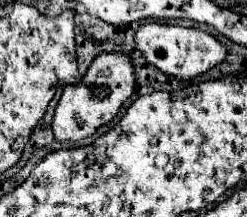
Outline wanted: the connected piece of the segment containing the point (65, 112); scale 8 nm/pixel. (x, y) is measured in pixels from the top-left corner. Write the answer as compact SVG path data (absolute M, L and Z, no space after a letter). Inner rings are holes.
M102 52L94 58L92 66L78 84L68 84L54 110L52 132L58 142L76 142L92 136L102 124L108 124L120 110L126 98L134 92L134 70L126 54ZM108 72L108 76L106 76Z

